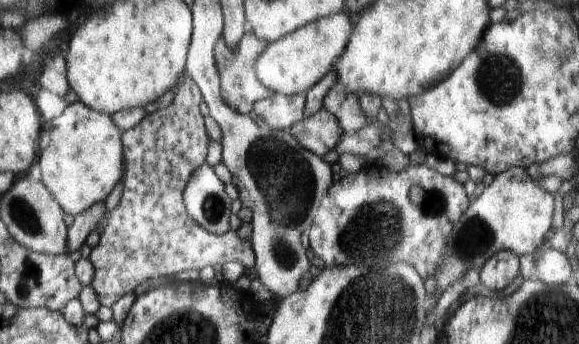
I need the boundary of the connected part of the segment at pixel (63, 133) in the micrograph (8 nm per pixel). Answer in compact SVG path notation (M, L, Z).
M69 104L63 114L51 120L51 142L45 150L39 150L40 182L60 205L63 213L79 215L99 202L105 202L118 181L122 178L123 148L120 140L122 132L111 121L110 115L87 108L85 104Z

